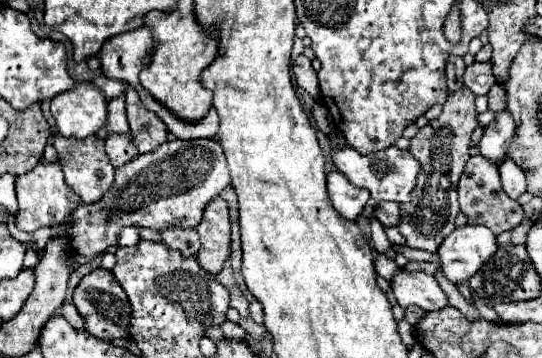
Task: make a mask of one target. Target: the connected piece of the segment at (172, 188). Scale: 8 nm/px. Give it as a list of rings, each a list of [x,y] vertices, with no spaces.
[[[166,141],[154,151],[134,159],[134,163],[118,167],[114,183],[100,201],[88,205],[82,203],[62,225],[38,229],[34,239],[40,249],[46,249],[50,239],[66,237],[74,263],[86,265],[96,255],[118,247],[122,227],[146,227],[154,231],[166,231],[170,227],[196,227],[202,221],[206,203],[218,197],[226,185],[230,185],[230,171],[218,141]]]

